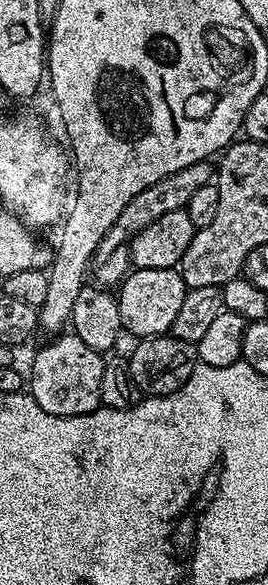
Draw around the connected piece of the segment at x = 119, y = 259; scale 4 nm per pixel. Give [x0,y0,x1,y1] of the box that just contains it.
[93,160,212,287]

